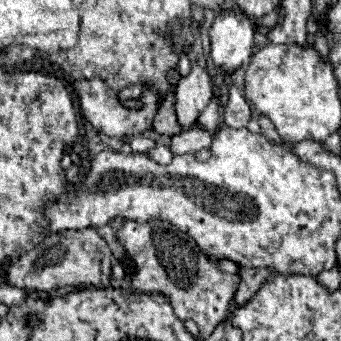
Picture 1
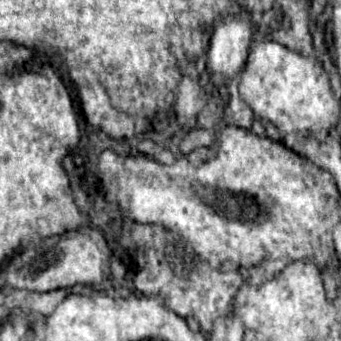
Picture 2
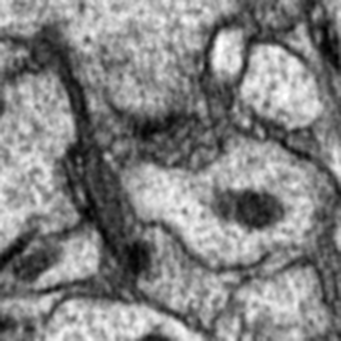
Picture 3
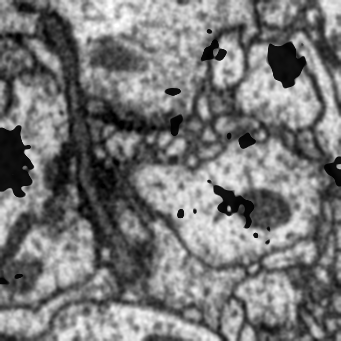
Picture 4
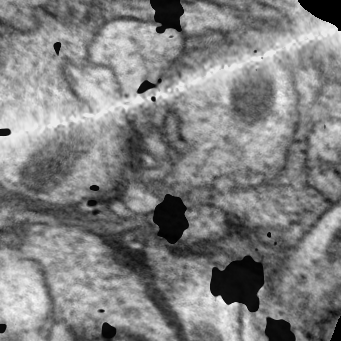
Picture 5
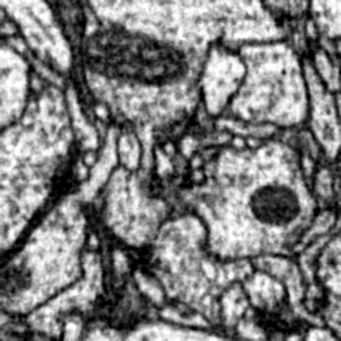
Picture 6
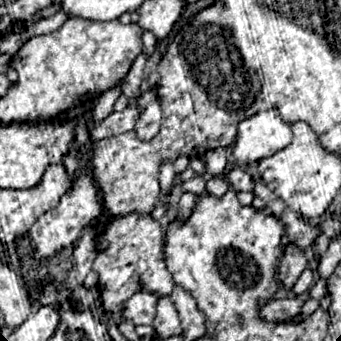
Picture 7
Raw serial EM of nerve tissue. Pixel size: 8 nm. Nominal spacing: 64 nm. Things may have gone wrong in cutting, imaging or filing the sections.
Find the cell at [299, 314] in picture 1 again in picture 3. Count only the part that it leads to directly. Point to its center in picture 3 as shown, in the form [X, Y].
[285, 312]

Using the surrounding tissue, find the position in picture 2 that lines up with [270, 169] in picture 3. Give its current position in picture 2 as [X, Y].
[270, 168]

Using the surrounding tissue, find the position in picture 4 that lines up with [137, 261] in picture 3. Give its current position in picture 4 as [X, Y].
[137, 258]

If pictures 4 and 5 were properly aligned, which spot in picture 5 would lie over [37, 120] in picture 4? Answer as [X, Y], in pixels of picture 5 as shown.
[62, 252]

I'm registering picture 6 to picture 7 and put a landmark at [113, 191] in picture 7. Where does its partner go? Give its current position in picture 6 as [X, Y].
[138, 226]

